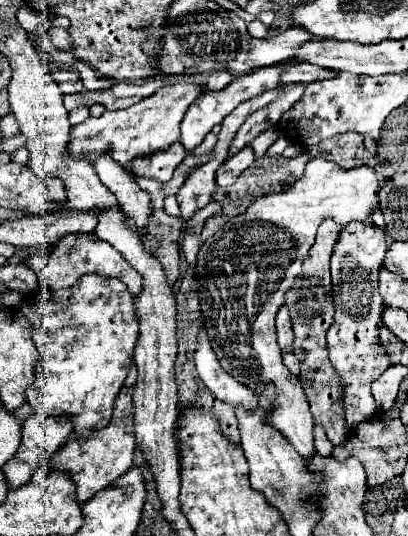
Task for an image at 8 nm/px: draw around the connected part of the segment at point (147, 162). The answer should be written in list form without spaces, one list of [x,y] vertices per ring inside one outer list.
[[[179,142],[171,144],[169,150],[159,150],[149,156],[137,156],[131,160],[131,174],[153,178],[157,182],[167,182],[173,176],[173,170],[187,154],[183,152],[183,146]]]

